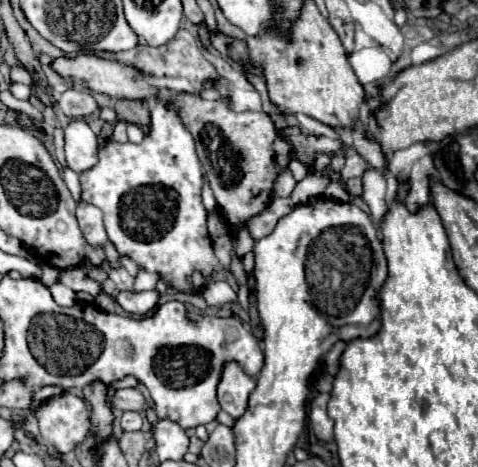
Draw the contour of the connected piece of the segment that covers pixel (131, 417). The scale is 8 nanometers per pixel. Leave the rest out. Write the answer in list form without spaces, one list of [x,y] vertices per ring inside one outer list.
[[[123,412],[123,418],[121,418],[121,428],[125,432],[135,432],[135,430],[141,430],[143,426],[143,418],[139,412]]]

